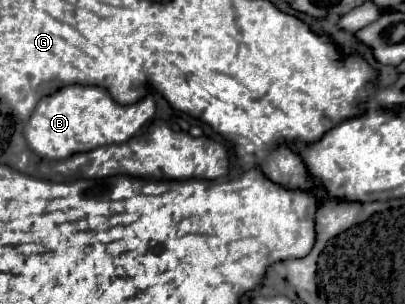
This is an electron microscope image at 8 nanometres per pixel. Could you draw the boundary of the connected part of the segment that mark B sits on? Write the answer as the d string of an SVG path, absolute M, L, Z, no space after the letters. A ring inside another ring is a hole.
M76 83L66 85L54 95L46 95L38 101L34 113L26 123L24 137L36 155L46 159L66 159L80 151L128 141L148 119L152 119L154 113L156 103L152 93L132 105L120 105L104 87Z

